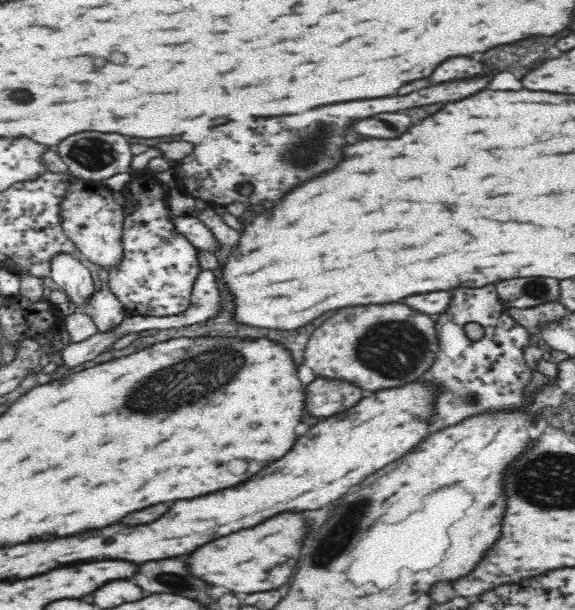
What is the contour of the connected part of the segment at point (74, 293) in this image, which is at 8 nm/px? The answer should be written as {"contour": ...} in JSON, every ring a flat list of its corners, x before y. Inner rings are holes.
{"contour":[[78,253,54,255,50,263,50,277,68,295,70,303,78,305,78,309,96,289,90,269,84,265,84,259]]}

